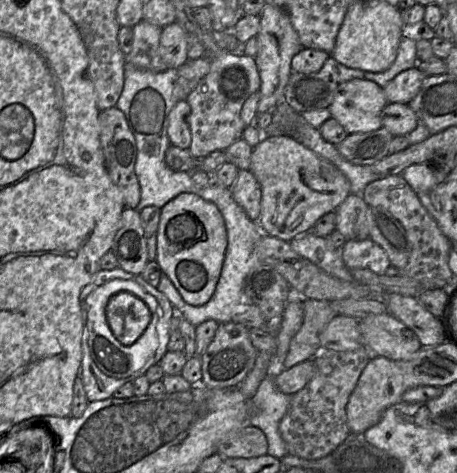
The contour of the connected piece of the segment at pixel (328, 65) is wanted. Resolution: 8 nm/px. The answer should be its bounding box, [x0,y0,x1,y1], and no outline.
[284,56,365,113]

